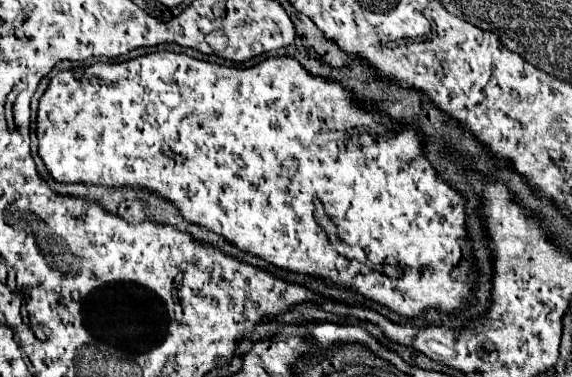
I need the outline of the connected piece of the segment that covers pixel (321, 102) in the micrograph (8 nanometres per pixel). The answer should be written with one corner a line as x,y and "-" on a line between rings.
156,51
156,53
148,53
142,57
130,59
126,63
124,61
122,63
94,63
94,65
86,67
80,77
76,77
74,71
60,71
58,75
54,75
50,79
48,89
40,99
36,121
38,121
36,133
38,133
38,141
40,141
38,153
40,153
42,161
46,163
46,169
50,171
50,175
56,181
100,183
106,187
124,187
124,185
146,187
150,191
156,191
160,197
176,203
180,213
188,221
200,223
200,225
212,229
214,233
226,237
230,243
238,245
240,249
250,251
276,267
282,267
286,271
296,271
296,273
310,273
314,277
322,277
322,279
332,281
336,285
352,287
354,291
362,293
364,297
384,295
382,279
372,279
372,271
376,273
376,269
372,269
360,261
346,259
334,251
328,235
322,231
316,220
316,209
313,204
314,193
316,193
316,195
320,195
320,201
324,203
326,213
336,221
338,237
342,241
346,241
348,245
360,245
374,265
390,263
390,265
410,267
400,277
400,289
396,289
396,291
400,291
400,293
396,293
400,297
388,299
388,307
392,311
396,311
398,315
406,315
406,317
416,317
422,311
426,311
428,307
436,307
440,313
452,313
452,311
458,311
466,299
470,299
472,287
468,283
454,281
450,275
452,269
460,263
460,259
464,255
462,251
468,249
468,237
466,237
466,229
464,229
464,199
454,189
450,189
448,185
444,185
442,181
436,179
436,173
430,167
430,163
426,159
422,159
420,137
410,127
400,127
400,125
392,125
392,123
388,125
388,119
380,117
378,113
366,113
362,109
358,109
352,103
352,95
348,91
344,91
340,85
320,79
320,77
314,77
314,75
308,75
308,71
304,71
304,67
300,63
290,61
288,57
266,59
254,67
236,69
236,67
208,63
208,61
198,61
198,59
192,59
184,53

